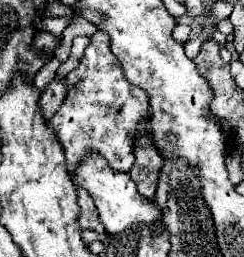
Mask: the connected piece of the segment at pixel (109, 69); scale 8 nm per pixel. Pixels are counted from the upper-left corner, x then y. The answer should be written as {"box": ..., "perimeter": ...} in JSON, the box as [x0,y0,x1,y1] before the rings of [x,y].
{"box":[48,32,150,176],"perimeter":[[[96,32],[90,36],[84,56],[80,58],[78,68],[66,76],[68,94],[60,110],[48,120],[48,128],[58,136],[60,146],[64,148],[66,168],[70,176],[76,172],[78,164],[90,154],[96,152],[106,158],[110,168],[118,172],[130,172],[134,158],[134,140],[140,122],[150,120],[148,96],[144,90],[126,82],[120,62],[110,52],[108,34]]]}

